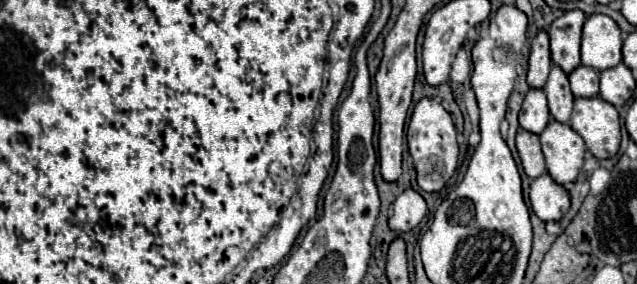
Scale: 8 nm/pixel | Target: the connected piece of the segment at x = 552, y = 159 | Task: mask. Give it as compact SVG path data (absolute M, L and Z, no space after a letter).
M550 119L546 129L540 133L540 143L552 179L560 185L574 181L584 163L584 139L580 139L568 123L556 123L556 119Z

